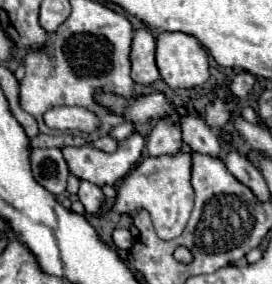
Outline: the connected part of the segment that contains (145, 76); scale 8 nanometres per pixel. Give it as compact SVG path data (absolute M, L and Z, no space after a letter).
M147 28L135 30L131 44L131 78L137 84L153 84L159 78L155 64L155 36Z

